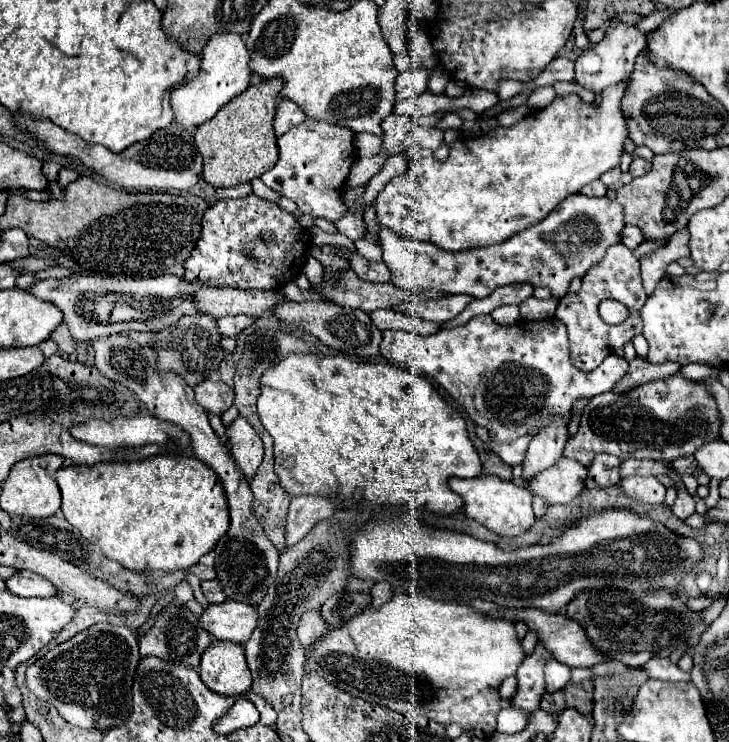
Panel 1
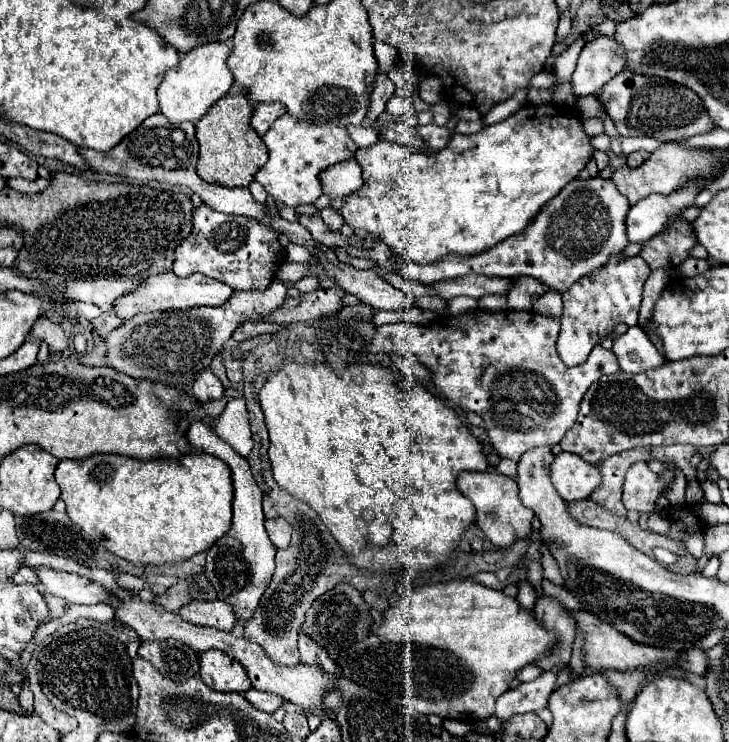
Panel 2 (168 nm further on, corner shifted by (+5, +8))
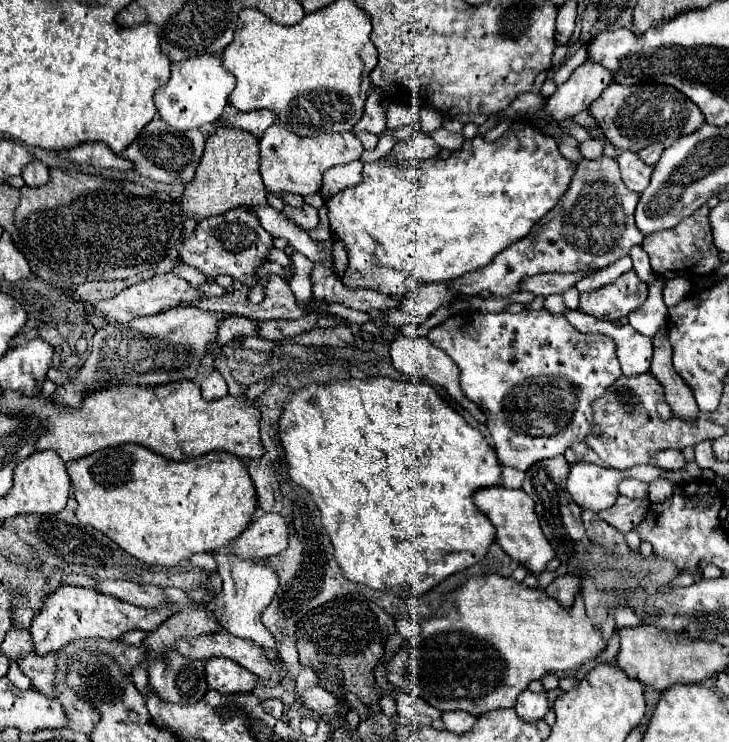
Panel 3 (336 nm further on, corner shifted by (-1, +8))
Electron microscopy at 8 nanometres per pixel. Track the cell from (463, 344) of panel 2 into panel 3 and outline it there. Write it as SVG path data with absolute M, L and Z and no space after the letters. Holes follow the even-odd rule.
M464 312L450 316L428 332L428 340L444 350L460 370L460 388L484 414L494 440L494 450L504 466L526 472L534 462L564 454L574 442L590 434L592 402L622 376L616 358L616 344L610 336L582 334L564 316L538 312L488 314Z

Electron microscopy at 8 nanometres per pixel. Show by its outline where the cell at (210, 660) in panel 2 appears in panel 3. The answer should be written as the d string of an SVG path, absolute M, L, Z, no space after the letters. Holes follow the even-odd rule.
M210 658L206 662L206 682L212 690L218 690L220 694L238 694L254 690L258 678L254 678L254 674L234 664L232 660Z

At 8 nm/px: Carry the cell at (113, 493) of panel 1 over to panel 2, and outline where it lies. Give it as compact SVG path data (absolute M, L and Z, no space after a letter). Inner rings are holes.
M188 452L180 458L136 460L118 454L96 454L86 460L62 460L56 468L56 482L66 502L68 518L108 552L134 564L182 562L208 550L232 520L232 478L230 468L204 452Z

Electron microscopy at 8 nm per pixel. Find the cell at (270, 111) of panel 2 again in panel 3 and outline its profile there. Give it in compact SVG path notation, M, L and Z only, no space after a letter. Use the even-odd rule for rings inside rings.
M254 110L254 112L246 112L246 114L238 112L238 114L234 114L234 116L222 116L216 124L212 124L212 126L208 128L208 136L214 134L216 128L226 128L226 126L230 126L230 128L242 128L242 130L250 132L252 136L262 138L264 132L272 126L274 120L276 120L276 116L274 116L274 112L270 112L270 110Z

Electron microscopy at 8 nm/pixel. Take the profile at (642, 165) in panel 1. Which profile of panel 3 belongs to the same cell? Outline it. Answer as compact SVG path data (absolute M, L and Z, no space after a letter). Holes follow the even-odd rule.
M656 142L656 144L650 144L648 148L644 148L642 152L638 152L638 156L640 156L646 164L656 164L656 162L660 160L662 152L664 152L664 146L662 146L660 142Z

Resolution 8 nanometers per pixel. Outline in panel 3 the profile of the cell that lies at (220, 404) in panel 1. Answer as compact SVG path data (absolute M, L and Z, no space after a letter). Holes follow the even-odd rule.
M210 370L204 380L202 380L202 396L212 402L212 400L220 400L228 394L228 386L226 386L226 380L222 378L222 374L218 370Z

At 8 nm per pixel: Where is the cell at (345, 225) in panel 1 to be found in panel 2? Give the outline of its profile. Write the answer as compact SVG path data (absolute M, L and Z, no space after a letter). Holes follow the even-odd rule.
M322 208L320 210L320 216L322 216L322 220L328 224L328 228L334 228L334 230L340 230L344 224L346 224L346 220L342 220L342 216L340 216L340 212L338 210L334 210L334 208Z

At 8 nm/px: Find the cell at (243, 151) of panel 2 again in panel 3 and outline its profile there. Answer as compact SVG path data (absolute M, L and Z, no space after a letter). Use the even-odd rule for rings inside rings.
M220 128L208 138L204 156L196 168L194 180L186 184L182 194L182 210L188 218L202 222L210 216L220 216L238 206L268 204L266 188L258 176L258 138L236 128Z

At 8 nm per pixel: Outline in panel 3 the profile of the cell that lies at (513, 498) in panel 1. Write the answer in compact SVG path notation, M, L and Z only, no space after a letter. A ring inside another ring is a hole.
M494 486L494 488L478 490L474 494L474 504L496 526L498 544L504 548L504 552L510 558L514 558L524 568L528 568L532 576L538 576L546 570L548 562L556 556L556 552L540 528L538 516L534 512L534 500L530 496L526 496L522 490L508 490L502 486Z

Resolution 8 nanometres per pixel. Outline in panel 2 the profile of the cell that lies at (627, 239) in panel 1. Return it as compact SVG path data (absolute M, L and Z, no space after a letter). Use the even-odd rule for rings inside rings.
M702 184L696 188L680 188L676 196L648 196L634 204L626 218L626 234L630 242L646 242L656 236L670 216L680 214L692 206L694 196L702 190Z

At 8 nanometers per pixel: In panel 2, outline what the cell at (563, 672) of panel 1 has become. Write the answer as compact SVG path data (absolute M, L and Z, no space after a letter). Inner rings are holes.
M558 664L552 670L544 670L536 680L524 682L514 690L504 692L496 700L496 718L498 720L510 720L516 714L536 712L548 704L548 696L556 688L556 678L560 670L566 670L568 664Z

